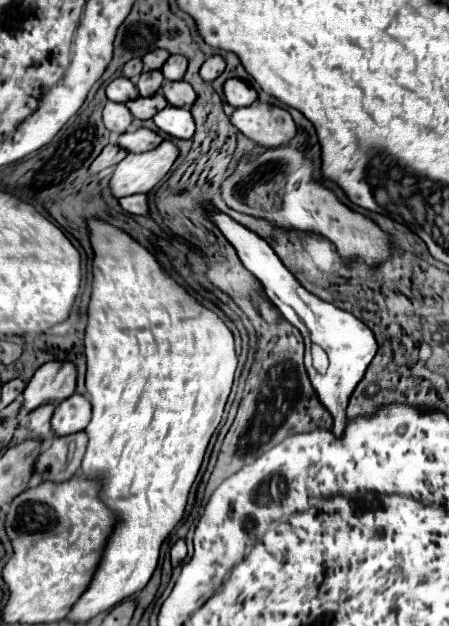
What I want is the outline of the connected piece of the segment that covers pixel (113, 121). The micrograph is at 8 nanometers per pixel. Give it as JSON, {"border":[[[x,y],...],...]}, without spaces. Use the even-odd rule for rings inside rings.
{"border":[[[108,101],[104,107],[104,125],[106,129],[110,129],[112,133],[124,133],[130,129],[132,125],[132,113],[128,111],[128,107],[124,103],[114,103]]]}

